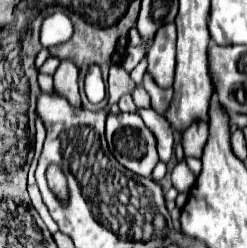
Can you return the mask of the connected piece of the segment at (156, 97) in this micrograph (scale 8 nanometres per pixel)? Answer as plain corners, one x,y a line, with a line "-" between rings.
146,73
146,77
144,77
144,89
150,93
150,97
152,97
152,109
156,109
158,113
164,113
164,109
168,109
170,107
170,101
172,101
172,91
162,91
152,79
150,79
150,75

